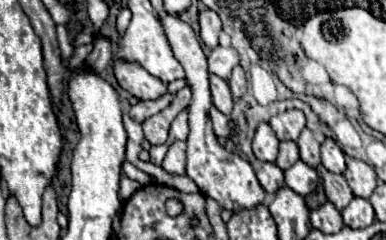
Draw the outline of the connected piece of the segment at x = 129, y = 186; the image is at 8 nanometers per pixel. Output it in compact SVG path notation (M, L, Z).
M122 175L120 179L120 197L126 201L134 191L138 191L142 185L138 181L130 181L126 175Z

